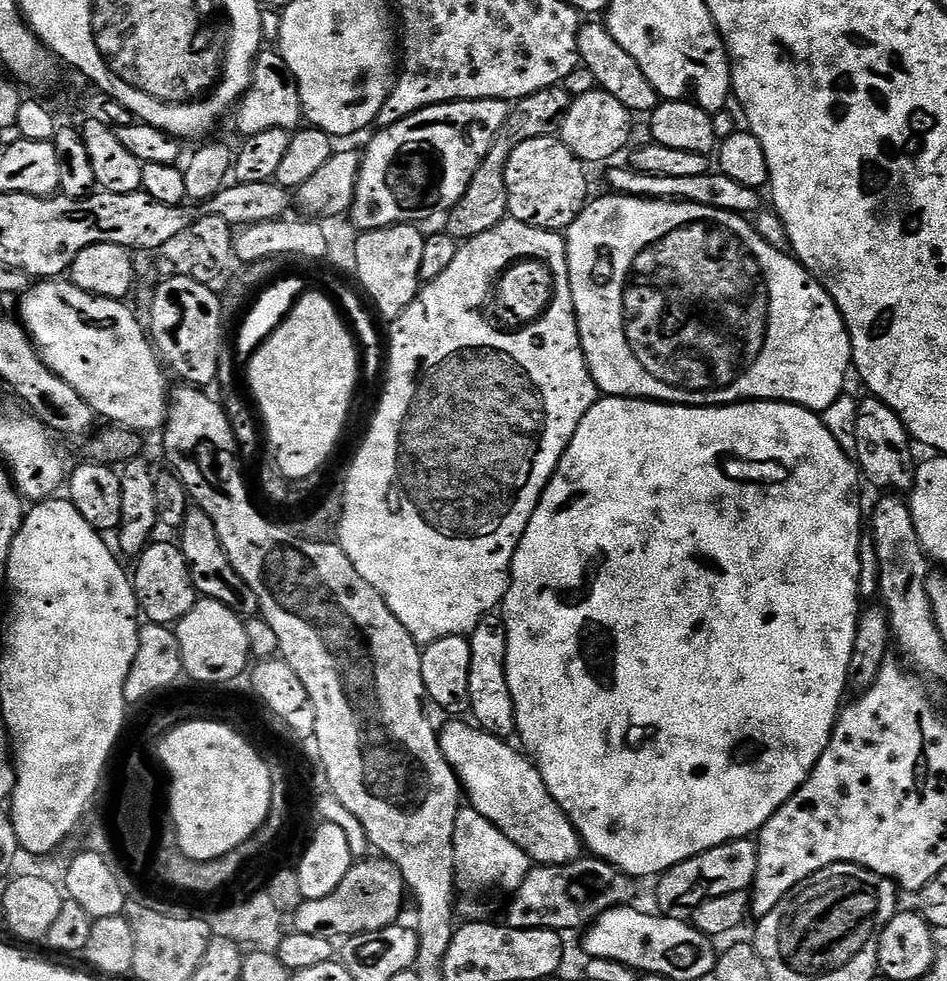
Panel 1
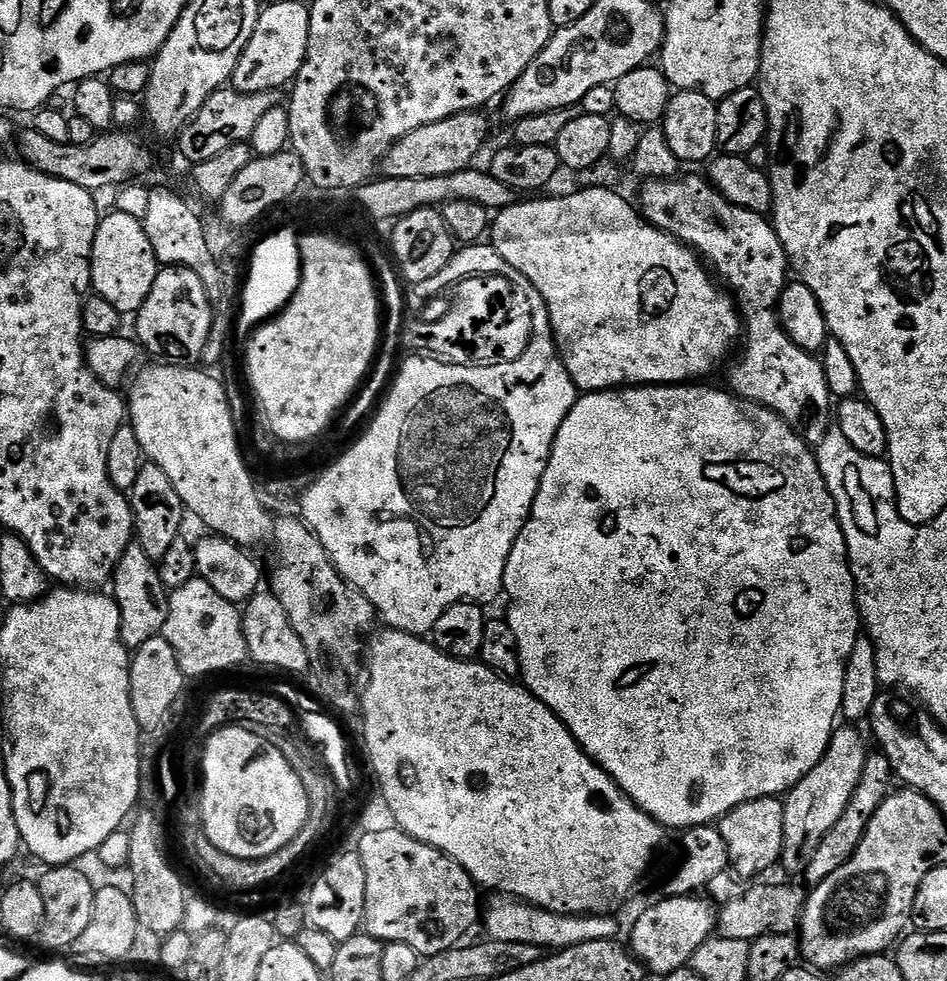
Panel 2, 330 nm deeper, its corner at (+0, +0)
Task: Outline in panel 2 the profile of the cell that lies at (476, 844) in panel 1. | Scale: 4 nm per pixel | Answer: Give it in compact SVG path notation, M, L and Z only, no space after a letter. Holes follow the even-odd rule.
M507 894L501 895L500 900L496 900L488 908L488 913L483 913L482 924L488 931L487 935L498 942L522 942L530 946L538 946L542 950L559 950L570 946L582 946L582 942L598 942L599 940L615 940L621 934L618 925L612 921L611 915L603 916L567 916L551 912L545 908L535 908L533 904L525 904L523 900L515 899Z

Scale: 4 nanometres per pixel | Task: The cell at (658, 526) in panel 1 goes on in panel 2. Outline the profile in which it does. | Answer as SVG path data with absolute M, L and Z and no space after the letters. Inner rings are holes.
M621 386L621 387L619 387L619 388L617 388L617 389L615 389L615 390L605 390L605 391L603 391L603 392L590 392L590 393L587 393L587 394L584 394L584 395L581 395L581 396L580 396L580 397L579 397L579 399L577 399L577 401L576 401L576 404L575 404L575 406L573 406L573 407L572 407L572 409L571 409L571 410L570 410L570 414L566 414L566 418L565 418L565 419L564 419L564 421L563 421L563 422L562 422L562 426L561 426L561 427L560 427L560 429L559 429L559 430L558 430L558 434L557 434L557 435L556 435L556 441L555 441L555 442L554 442L554 446L553 446L553 447L552 447L552 456L551 456L551 458L550 458L550 459L548 459L548 465L547 465L547 466L546 466L546 470L545 470L545 471L544 471L544 473L543 473L543 474L542 474L542 478L541 478L541 479L540 479L540 485L539 485L539 486L538 486L538 494L537 494L537 495L536 495L536 497L535 497L535 498L534 498L534 506L533 506L533 507L532 507L532 513L530 513L530 515L529 515L529 516L528 516L528 521L527 521L527 522L526 522L526 526L525 526L525 527L524 527L524 529L523 529L523 530L522 530L522 534L518 534L518 538L517 538L517 539L516 539L516 541L515 541L515 542L514 542L514 550L510 550L510 558L509 558L509 559L508 559L508 561L507 561L507 562L506 562L506 574L505 574L505 575L504 575L504 590L503 590L503 595L504 595L504 596L505 596L505 597L507 597L507 596L508 596L508 600L509 600L509 604L508 604L508 613L506 613L506 619L507 619L507 621L508 621L508 625L509 625L509 626L510 626L510 630L514 630L514 638L518 638L518 654L519 654L519 655L520 655L520 675L519 675L519 679L520 679L520 680L521 680L521 681L522 681L522 683L523 683L523 685L524 685L524 687L525 687L525 688L529 688L529 690L531 690L531 692L532 692L532 693L533 693L533 694L534 694L534 698L538 698L538 699L539 699L539 700L540 700L540 701L541 701L541 702L542 702L542 703L543 703L543 704L544 704L544 705L545 705L545 706L547 706L547 707L548 707L548 709L549 709L549 710L550 710L550 711L552 711L552 713L553 713L553 714L554 714L554 715L555 715L555 716L556 716L556 717L558 717L558 718L559 718L559 720L560 720L560 721L562 721L562 723L564 723L564 725L565 725L565 726L567 726L567 728L568 728L568 729L569 729L569 730L570 730L570 734L571 734L571 735L572 735L572 736L573 736L573 737L574 737L574 739L575 739L575 740L576 740L576 741L577 741L577 742L578 742L578 743L580 743L580 748L581 748L581 749L583 749L583 751L584 751L584 753L585 753L585 754L587 754L587 755L588 755L588 757L589 757L589 758L591 758L591 760L593 760L593 762L594 762L594 763L596 763L596 765L598 765L598 767L600 767L600 768L601 768L601 769L602 769L602 770L606 770L606 774L607 774L607 775L608 775L608 776L609 776L609 777L610 777L610 778L614 778L614 782L615 782L615 783L616 783L616 785L617 785L617 786L619 786L619 787L620 787L620 789L622 789L622 790L623 790L623 791L624 791L624 793L625 793L625 794L627 794L627 795L628 795L628 796L629 796L629 798L630 798L630 799L631 799L631 800L632 800L632 801L634 801L634 803L636 803L636 804L637 804L637 806L638 806L638 807L640 807L640 809L642 809L642 811L643 811L643 812L645 812L645 813L646 813L646 814L650 814L650 816L651 816L651 817L652 817L652 818L654 818L654 819L655 819L655 820L656 820L656 821L657 821L657 822L658 822L658 823L659 823L659 824L663 824L663 825L664 825L664 827L665 827L665 829L668 829L668 830L672 830L672 828L680 828L680 829L679 829L679 830L687 830L687 829L692 829L692 828L694 828L694 827L698 827L698 826L700 826L700 825L711 825L711 824L712 824L712 823L713 823L713 822L716 822L716 821L719 821L719 819L720 819L720 817L721 817L721 816L725 816L725 814L726 814L726 813L728 813L728 812L729 812L729 811L730 811L730 810L734 810L734 809L735 809L735 808L737 808L737 807L738 807L738 806L742 806L742 805L743 805L743 804L745 804L745 803L746 803L746 802L750 802L750 801L751 801L751 800L757 800L757 799L758 799L758 798L766 798L766 797L767 797L767 796L774 796L774 797L777 797L777 798L780 798L780 797L783 797L783 796L784 796L784 795L785 795L785 794L787 794L787 793L789 793L789 792L791 792L791 791L792 791L792 787L793 787L793 786L794 786L794 785L796 785L796 784L797 784L797 783L798 783L798 781L799 781L799 780L801 780L801 779L802 779L802 778L803 778L803 776L805 776L805 774L806 774L806 773L808 773L808 772L809 772L809 771L810 771L810 770L814 770L814 766L815 766L815 765L816 765L816 763L817 763L817 762L819 762L819 760L820 760L820 759L821 759L821 758L822 758L822 754L823 754L823 753L824 753L824 751L825 751L825 750L826 750L826 746L827 746L827 745L828 745L828 743L829 743L829 742L830 742L830 738L831 738L831 737L832 737L832 734L833 734L833 731L834 731L834 729L835 729L835 728L836 728L836 727L837 727L837 724L838 724L838 721L836 721L836 718L837 718L837 720L838 720L838 717L839 717L839 716L840 716L840 715L841 715L841 708L842 708L842 700L843 700L843 676L844 676L844 666L845 666L845 664L846 664L846 662L847 662L847 659L848 659L848 658L850 658L850 654L851 654L851 650L852 650L852 649L854 649L854 644L855 644L855 642L856 642L856 640L857 640L857 639L859 639L859 638L860 638L860 637L861 637L861 636L862 636L862 621L861 621L861 618L860 618L860 614L859 614L859 611L858 611L858 609L857 609L857 606L856 606L856 580L855 580L855 578L853 578L853 576L852 576L852 568L851 568L851 567L850 567L850 565L848 565L848 547L847 547L847 546L846 546L846 538L845 538L845 537L844 537L844 531L843 531L843 530L842 530L842 526L841 526L841 525L840 525L840 519L839 519L839 518L838 518L838 514L837 514L837 513L836 513L836 503L835 503L835 502L834 502L834 498L833 498L833 497L832 497L832 495L831 495L831 494L830 494L830 490L829 490L829 489L828 489L828 487L827 487L827 486L826 486L826 478L822 478L822 470L821 470L821 469L820 469L820 467L819 467L819 466L818 466L818 462L817 462L817 461L816 461L816 454L815 454L815 451L813 451L813 449L812 449L812 448L811 448L811 447L810 447L810 446L809 446L809 445L808 445L808 443L806 443L806 441L804 441L804 440L803 440L803 439L802 439L802 438L801 438L801 437L800 437L800 436L799 436L799 434L798 434L798 433L797 433L797 432L795 432L795 431L794 431L794 430L793 430L793 429L792 429L792 428L791 428L791 426L790 426L790 425L788 425L788 424L787 424L787 422L785 422L785 420L783 420L783 418L782 418L782 417L781 417L781 416L780 416L780 415L778 415L778 414L777 414L777 413L776 413L776 412L772 412L772 411L771 411L771 410L769 410L769 409L768 409L768 408L764 408L764 407L762 407L762 405L761 405L761 404L756 404L756 403L754 403L754 402L753 402L753 400L742 400L742 399L740 399L740 397L739 397L739 396L737 396L737 395L735 395L735 394L733 394L733 393L732 393L732 392L731 392L731 391L728 391L728 390L723 390L723 391L724 391L724 392L719 392L719 390L718 390L718 389L716 389L716 388L696 388L696 387L700 387L700 386Z

